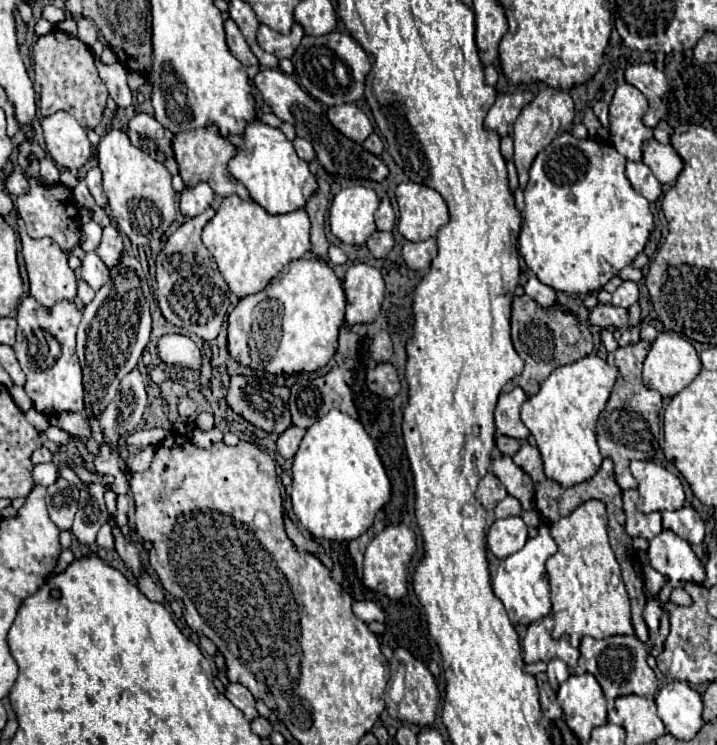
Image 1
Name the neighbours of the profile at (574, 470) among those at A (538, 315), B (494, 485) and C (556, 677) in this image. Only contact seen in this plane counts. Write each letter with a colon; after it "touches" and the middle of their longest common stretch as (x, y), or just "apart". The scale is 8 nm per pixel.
A: touches (556, 368)
B: apart
C: apart

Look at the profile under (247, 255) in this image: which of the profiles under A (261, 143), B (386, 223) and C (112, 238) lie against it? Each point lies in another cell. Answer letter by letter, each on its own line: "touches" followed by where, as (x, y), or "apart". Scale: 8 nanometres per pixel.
A: touches (271, 212)
B: apart
C: apart

